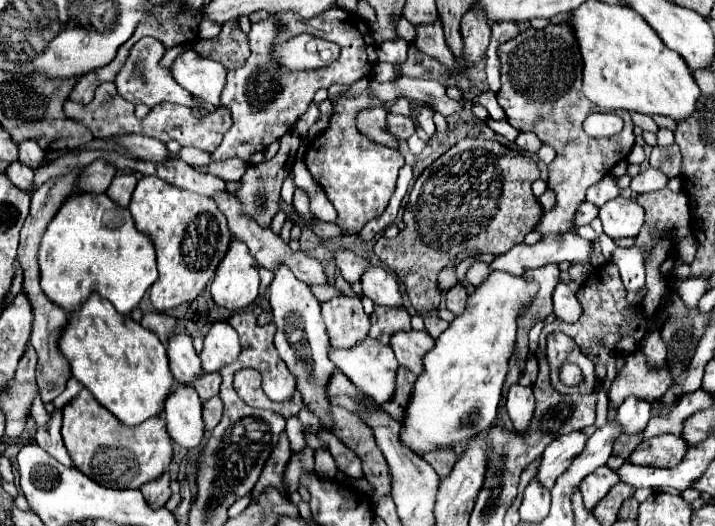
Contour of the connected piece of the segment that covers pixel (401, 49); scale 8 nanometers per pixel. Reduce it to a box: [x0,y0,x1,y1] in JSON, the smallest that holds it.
[378,37,408,67]

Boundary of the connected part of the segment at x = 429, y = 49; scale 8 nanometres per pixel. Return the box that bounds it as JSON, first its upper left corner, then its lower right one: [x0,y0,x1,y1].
[416,21,454,67]

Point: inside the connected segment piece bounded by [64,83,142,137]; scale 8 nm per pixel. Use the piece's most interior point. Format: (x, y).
(109, 114)

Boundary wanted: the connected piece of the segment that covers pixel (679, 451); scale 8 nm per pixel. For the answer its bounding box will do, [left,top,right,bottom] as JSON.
[630,435,688,467]

